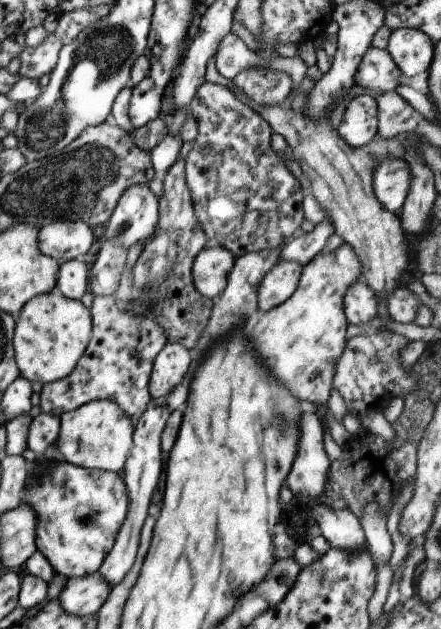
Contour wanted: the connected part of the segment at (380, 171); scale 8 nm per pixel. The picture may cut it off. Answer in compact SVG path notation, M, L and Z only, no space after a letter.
M395 157L382 160L376 166L372 181L377 201L385 209L395 213L407 197L409 181L411 181L411 175L409 175L409 169L407 169L405 161Z

